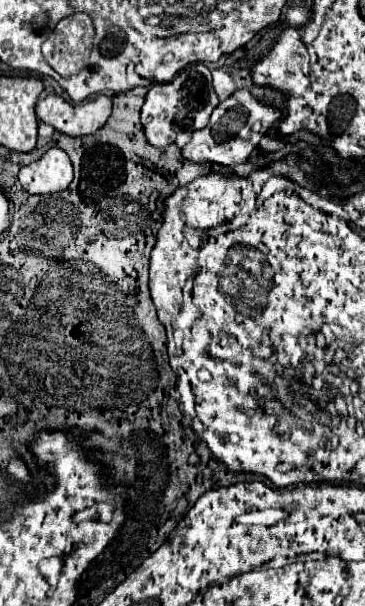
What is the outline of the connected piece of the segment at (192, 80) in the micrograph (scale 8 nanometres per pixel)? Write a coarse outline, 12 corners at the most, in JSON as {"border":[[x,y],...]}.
{"border":[[204,64],[156,84],[142,106],[154,146],[208,124],[218,96]]}

